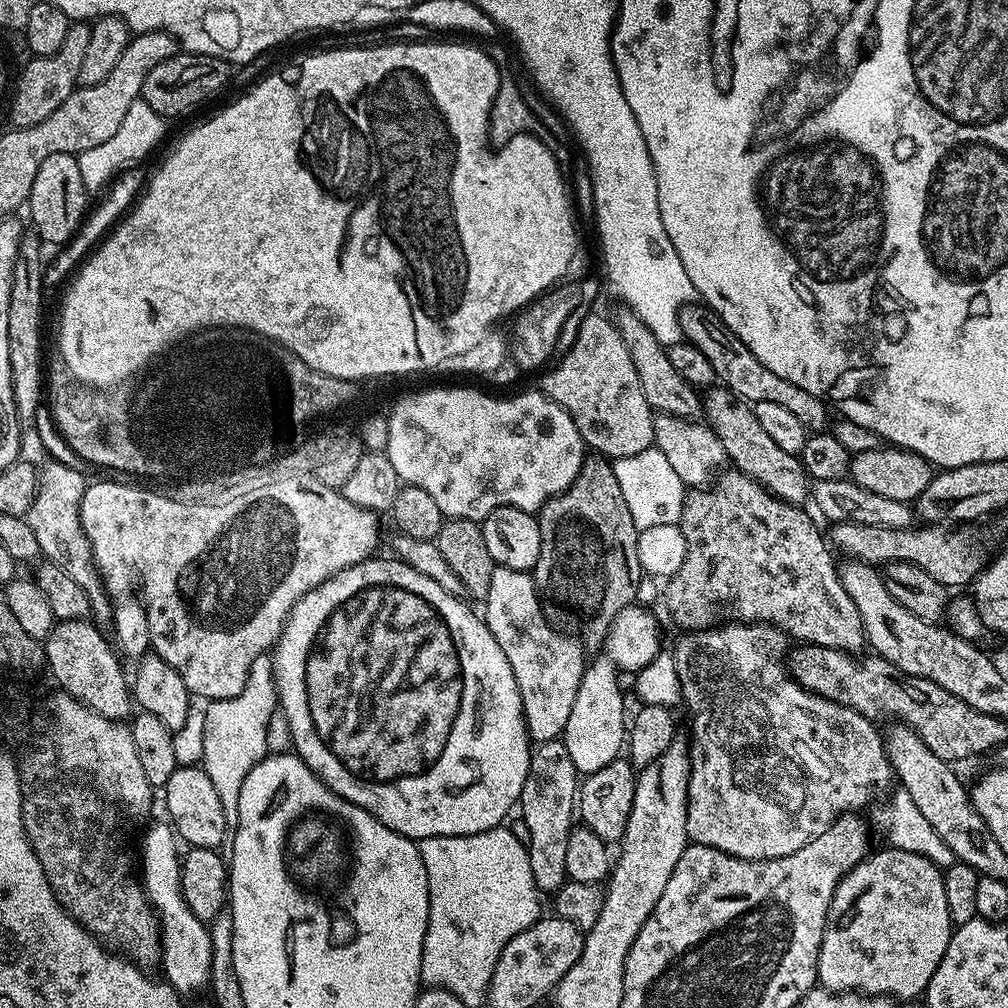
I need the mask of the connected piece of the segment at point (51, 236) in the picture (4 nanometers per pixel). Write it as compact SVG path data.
M70 152L50 154L46 162L38 166L38 174L34 174L34 182L30 186L26 212L32 215L31 227L45 245L63 246L75 236L89 211L90 194L82 182L82 174L78 170L76 156Z

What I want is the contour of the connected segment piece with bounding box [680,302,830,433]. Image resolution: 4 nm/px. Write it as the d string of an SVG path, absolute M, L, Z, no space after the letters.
M693 302L680 311L680 335L687 343L698 346L706 358L710 358L717 381L729 388L737 398L752 404L775 402L786 406L786 410L791 410L809 433L822 432L829 427L830 408L825 401L810 394L810 390L802 390L802 386L794 386L794 382L786 382L786 378L778 378L774 370L766 370L766 366L762 366L762 362L758 362L746 345L720 321L718 314L703 303Z

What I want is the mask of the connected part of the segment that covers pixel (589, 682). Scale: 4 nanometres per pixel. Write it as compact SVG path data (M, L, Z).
M631 604L624 607L619 612L618 618L611 624L602 648L595 655L597 657L593 661L591 659L584 669L578 695L574 700L573 709L570 710L569 721L566 722L562 737L567 753L570 755L570 760L574 763L579 775L585 776L596 773L604 766L608 766L610 762L619 759L625 747L628 733L628 713L626 714L624 710L624 698L618 684L618 672L624 670L629 674L635 674L648 666L662 650L658 622L655 616L645 608L647 607L642 604Z

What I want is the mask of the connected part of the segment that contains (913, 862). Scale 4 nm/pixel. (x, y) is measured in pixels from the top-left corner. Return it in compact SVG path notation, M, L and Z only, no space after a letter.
M884 846L881 852L873 851L865 856L863 862L854 866L838 882L834 890L834 898L830 902L828 921L822 934L822 946L816 963L816 974L819 983L829 992L862 992L866 996L891 996L893 1000L911 1002L912 999L923 997L928 991L930 978L934 978L934 970L938 970L938 962L942 962L942 954L946 954L946 946L950 942L954 925L950 918L950 910L946 910L946 886L944 885L944 873L942 869L922 854L907 853L891 846Z

